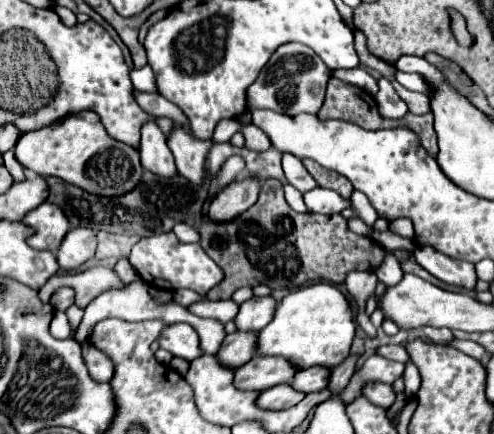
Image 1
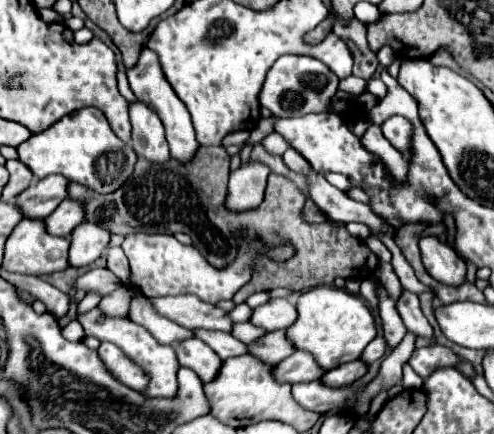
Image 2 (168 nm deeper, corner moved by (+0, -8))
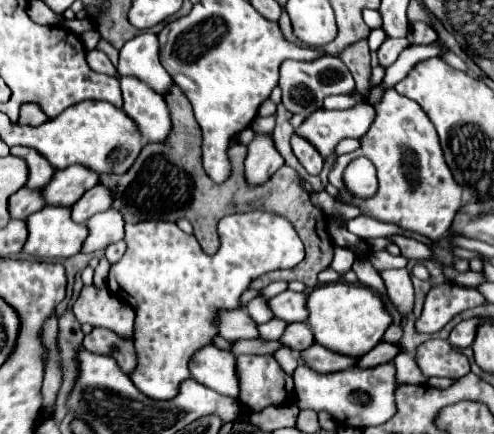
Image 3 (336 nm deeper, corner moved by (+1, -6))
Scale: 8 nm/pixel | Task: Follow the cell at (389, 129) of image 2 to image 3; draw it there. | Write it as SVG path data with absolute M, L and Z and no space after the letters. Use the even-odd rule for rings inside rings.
M385 88L381 100L375 104L375 120L371 128L359 138L359 142L361 146L357 150L337 156L329 172L329 182L341 188L341 174L345 166L357 156L369 158L377 168L379 192L369 198L369 202L353 204L363 208L365 214L375 220L393 222L431 240L441 240L447 234L453 216L461 208L461 188L453 180L453 174L443 160L437 132L423 114L421 106L397 94L395 88Z

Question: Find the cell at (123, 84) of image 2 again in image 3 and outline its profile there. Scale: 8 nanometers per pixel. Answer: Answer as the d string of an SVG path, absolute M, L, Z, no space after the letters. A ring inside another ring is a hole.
M89 50L89 52L85 54L85 60L89 62L89 68L91 68L91 70L101 72L101 74L109 74L109 76L117 76L115 66L111 64L111 60L109 60L101 50Z

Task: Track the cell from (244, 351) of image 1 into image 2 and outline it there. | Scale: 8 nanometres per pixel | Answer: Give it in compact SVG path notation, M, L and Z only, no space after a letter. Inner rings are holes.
M284 330L266 332L264 336L260 336L258 340L248 344L248 354L262 360L268 366L274 366L274 364L282 362L292 352L294 352L294 348L290 348L290 344L286 344Z

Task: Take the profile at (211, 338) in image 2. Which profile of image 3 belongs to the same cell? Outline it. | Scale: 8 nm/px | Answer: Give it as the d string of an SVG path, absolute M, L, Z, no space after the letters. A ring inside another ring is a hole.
M241 340L233 342L233 354L275 354L279 348L283 348L281 342L273 340Z

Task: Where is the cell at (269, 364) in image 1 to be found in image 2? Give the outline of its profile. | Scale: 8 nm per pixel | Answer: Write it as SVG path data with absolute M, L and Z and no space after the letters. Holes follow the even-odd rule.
M294 352L278 366L274 366L274 378L278 382L288 382L288 384L320 380L322 372L324 370L318 368L318 364L314 364L314 358L306 352Z

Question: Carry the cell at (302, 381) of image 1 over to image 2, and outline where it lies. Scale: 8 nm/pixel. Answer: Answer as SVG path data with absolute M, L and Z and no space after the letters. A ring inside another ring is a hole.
M354 360L350 364L342 364L340 368L332 368L332 370L324 372L324 376L320 380L328 388L342 388L346 384L352 384L354 380L358 380L364 374L366 374L366 364L362 364L360 360Z

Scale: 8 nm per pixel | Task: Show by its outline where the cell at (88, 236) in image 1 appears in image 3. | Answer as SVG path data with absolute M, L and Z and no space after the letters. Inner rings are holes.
M113 208L95 214L87 222L87 226L89 226L89 240L83 242L83 252L103 250L111 242L119 242L119 240L125 238L123 216Z

